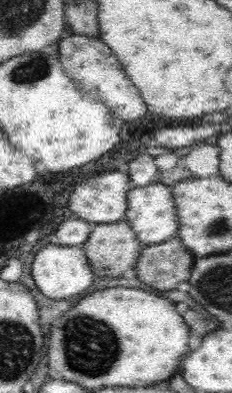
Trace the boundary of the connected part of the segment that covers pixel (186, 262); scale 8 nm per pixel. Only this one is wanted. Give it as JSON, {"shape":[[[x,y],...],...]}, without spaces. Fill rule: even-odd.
{"shape":[[[177,235],[171,236],[163,243],[144,246],[136,261],[136,275],[157,291],[172,291],[181,281],[189,281],[195,257]]]}

